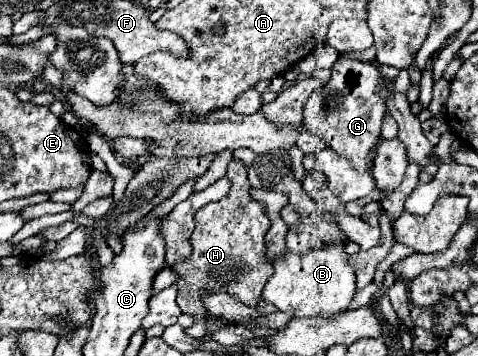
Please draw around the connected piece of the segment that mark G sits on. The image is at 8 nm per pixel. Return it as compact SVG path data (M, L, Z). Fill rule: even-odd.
M338 59L332 65L332 77L322 87L316 89L304 107L304 127L326 141L336 153L350 159L358 171L370 167L370 149L374 147L384 115L388 113L386 101L390 99L390 89L384 85L384 77L374 63L358 59Z

